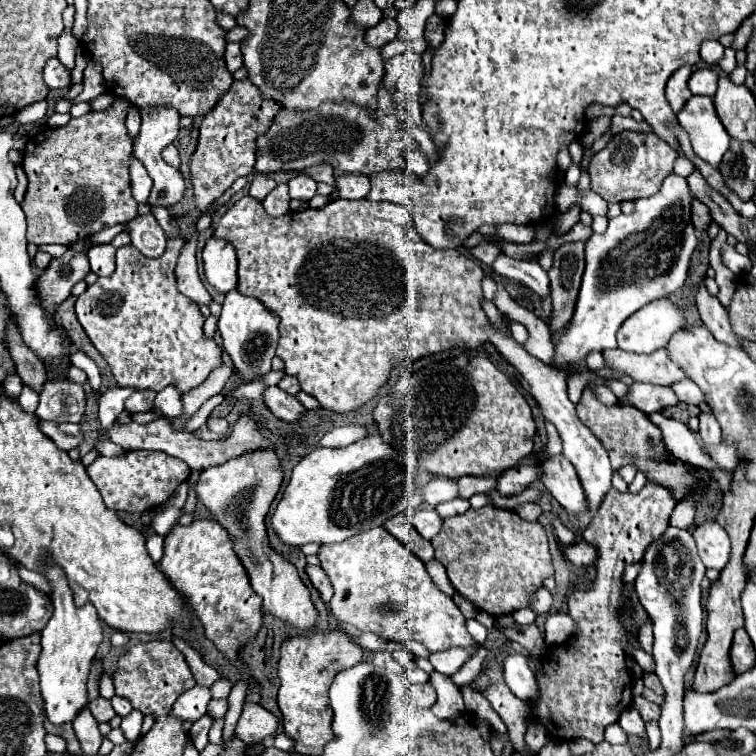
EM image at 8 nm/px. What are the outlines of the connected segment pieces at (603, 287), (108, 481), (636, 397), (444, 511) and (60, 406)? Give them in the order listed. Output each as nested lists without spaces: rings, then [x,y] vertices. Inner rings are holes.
[[[672,173],[660,191],[648,199],[638,199],[634,213],[610,219],[606,233],[586,241],[586,271],[574,315],[562,331],[552,331],[552,363],[560,371],[570,371],[592,351],[616,347],[618,327],[640,307],[678,291],[688,273],[692,251],[696,249],[694,225],[690,221],[690,187],[684,177]]]
[[[126,451],[120,457],[98,455],[92,465],[88,465],[88,475],[96,483],[106,507],[126,513],[142,513],[144,509],[156,509],[166,503],[178,485],[188,479],[190,467],[182,459],[170,457],[160,451]]]
[[[632,383],[622,403],[638,407],[642,413],[650,415],[654,411],[662,411],[666,407],[678,405],[678,397],[674,395],[674,391],[670,391],[670,387],[650,385],[650,383]]]
[[[452,499],[452,501],[436,505],[436,511],[438,511],[438,515],[442,515],[442,519],[454,517],[454,515],[462,515],[468,509],[470,509],[470,503],[466,499]]]
[[[64,377],[46,381],[40,393],[40,405],[36,409],[38,419],[57,423],[79,423],[86,411],[84,387]]]

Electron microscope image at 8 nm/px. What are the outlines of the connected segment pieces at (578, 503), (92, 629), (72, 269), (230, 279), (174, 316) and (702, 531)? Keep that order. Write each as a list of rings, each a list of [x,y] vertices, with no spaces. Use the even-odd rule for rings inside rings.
[[[552,455],[540,463],[540,481],[550,491],[550,495],[572,515],[578,517],[586,511],[586,497],[576,475],[574,465],[564,455]]]
[[[46,565],[42,571],[52,583],[52,605],[54,615],[42,629],[42,653],[36,663],[40,675],[40,691],[44,699],[44,709],[54,725],[72,723],[76,715],[90,703],[88,701],[88,675],[96,649],[102,641],[102,623],[94,611],[92,603],[76,607],[72,591],[66,583],[64,573],[56,565]]]
[[[68,249],[62,257],[53,258],[36,283],[42,307],[46,307],[50,315],[56,315],[58,303],[62,303],[70,295],[70,289],[78,281],[82,281],[88,271],[90,263],[86,253],[76,253]]]
[[[212,235],[204,245],[202,257],[204,257],[204,273],[212,287],[216,287],[222,293],[236,289],[238,261],[232,243],[226,243],[224,239]]]
[[[184,237],[168,239],[168,249],[160,259],[148,259],[134,245],[120,247],[116,251],[116,271],[110,277],[100,277],[94,285],[76,299],[76,317],[84,327],[88,339],[98,349],[98,353],[106,359],[116,383],[120,387],[134,387],[136,391],[162,391],[172,385],[180,395],[192,391],[200,383],[206,381],[210,371],[222,363],[222,351],[214,343],[214,339],[204,335],[204,317],[198,305],[184,297],[176,287],[176,261],[180,249],[184,245]]]
[[[716,521],[700,523],[694,529],[692,537],[696,541],[698,555],[700,555],[700,559],[706,567],[720,571],[728,563],[728,559],[730,559],[730,539],[728,539],[728,533]]]

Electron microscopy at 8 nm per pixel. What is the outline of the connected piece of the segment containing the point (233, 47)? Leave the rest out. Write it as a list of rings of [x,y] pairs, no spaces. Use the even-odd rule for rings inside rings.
[[[228,43],[226,45],[226,53],[224,53],[224,61],[226,61],[226,69],[230,73],[234,73],[236,69],[240,69],[242,63],[242,53],[240,53],[240,43]]]

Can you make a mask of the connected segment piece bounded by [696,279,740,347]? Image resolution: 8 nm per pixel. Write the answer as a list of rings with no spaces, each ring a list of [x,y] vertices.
[[[704,279],[700,281],[698,293],[696,293],[696,307],[698,307],[698,313],[700,313],[702,323],[710,329],[710,333],[712,333],[718,341],[724,341],[724,343],[728,343],[728,345],[740,347],[738,341],[736,341],[736,335],[734,335],[734,331],[732,331],[728,311],[720,305],[720,301],[718,301],[714,295],[710,295],[710,293],[706,291]]]

